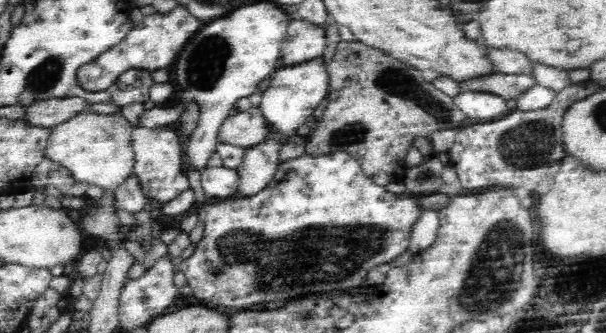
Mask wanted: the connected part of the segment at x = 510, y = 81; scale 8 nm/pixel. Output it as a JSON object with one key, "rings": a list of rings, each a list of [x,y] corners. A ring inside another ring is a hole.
{"rings":[[[495,69],[486,74],[478,74],[474,78],[462,78],[454,81],[458,95],[470,91],[492,92],[506,100],[517,99],[522,92],[535,83],[528,72],[504,74]]]}

